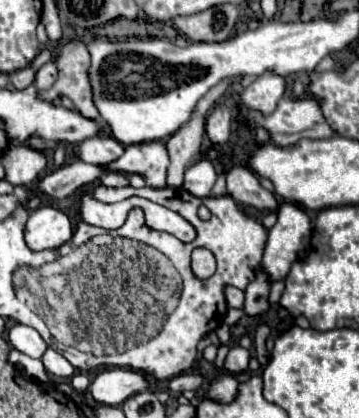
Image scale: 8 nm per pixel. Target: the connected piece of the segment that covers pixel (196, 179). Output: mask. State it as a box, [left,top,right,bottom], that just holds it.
[183,162,217,198]

